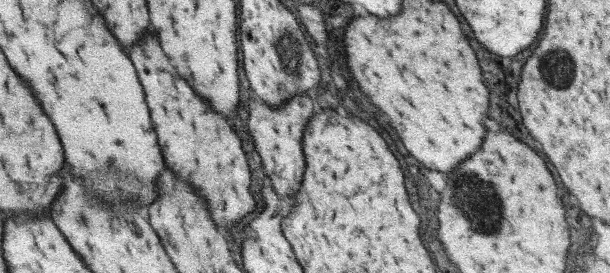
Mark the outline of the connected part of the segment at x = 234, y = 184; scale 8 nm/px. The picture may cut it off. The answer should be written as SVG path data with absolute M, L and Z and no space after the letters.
M152 30L147 31L142 40L132 44L126 53L144 89L165 166L205 200L211 219L222 233L227 234L229 228L234 228L256 208L256 200L250 193L250 169L241 136L220 114L208 112L205 97L199 96L188 80L178 76L154 36Z

